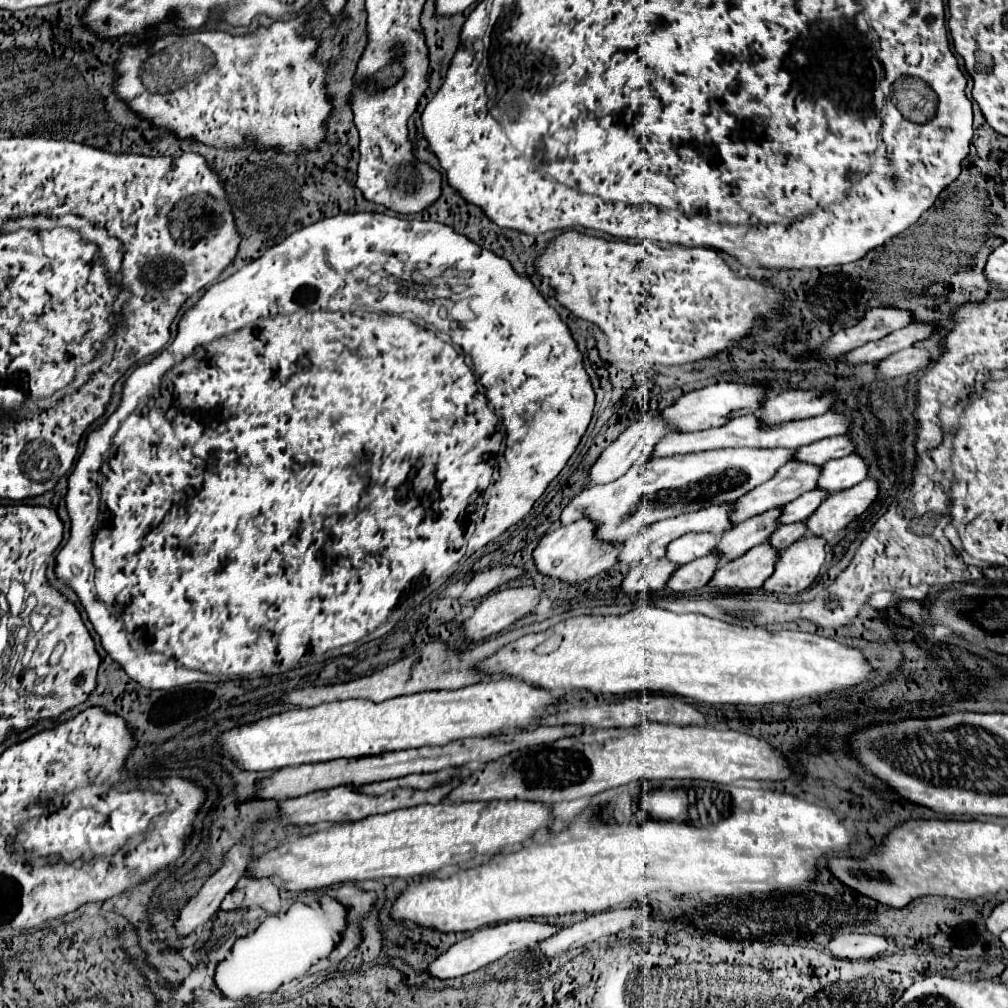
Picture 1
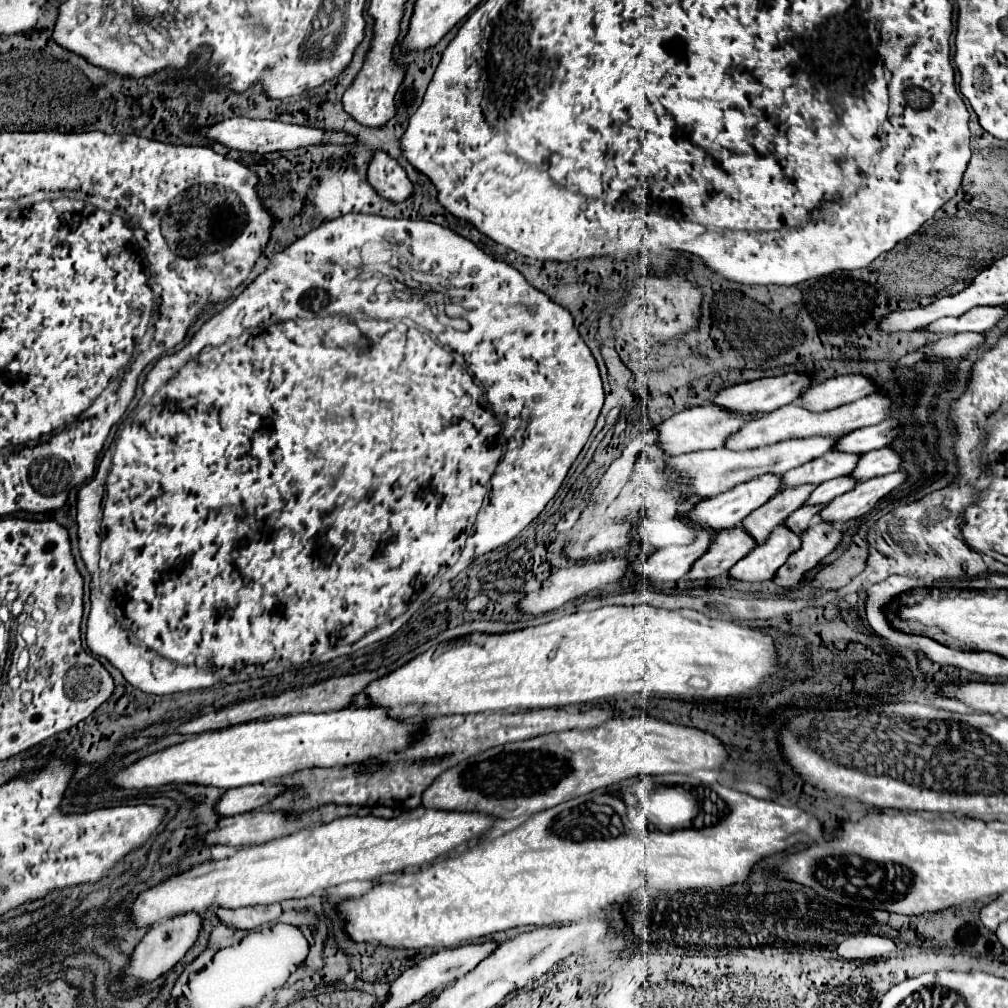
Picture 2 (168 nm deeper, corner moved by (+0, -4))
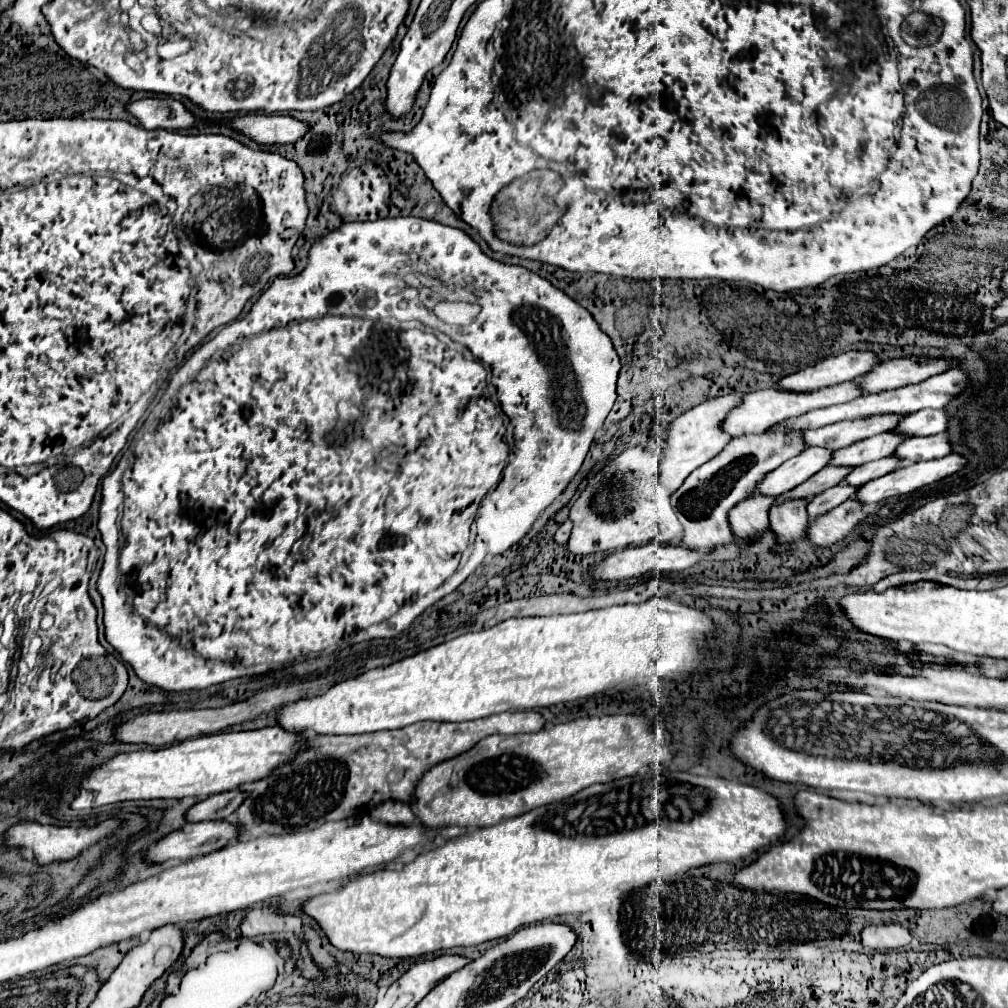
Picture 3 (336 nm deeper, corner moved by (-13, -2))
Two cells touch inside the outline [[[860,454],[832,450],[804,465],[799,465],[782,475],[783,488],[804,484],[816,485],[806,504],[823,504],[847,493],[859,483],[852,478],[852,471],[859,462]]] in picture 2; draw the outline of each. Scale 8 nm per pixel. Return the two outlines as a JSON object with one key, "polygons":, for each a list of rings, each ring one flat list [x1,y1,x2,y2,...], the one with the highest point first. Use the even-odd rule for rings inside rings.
{"polygons":[[[832,450,782,475,783,488,804,484,820,485,835,477,847,476,855,469,860,454]],[[851,474,824,481,820,485,816,486,816,489,811,493,806,504,826,505,826,503,833,501,835,497,851,491,857,483,859,483,859,481,852,478]]]}

